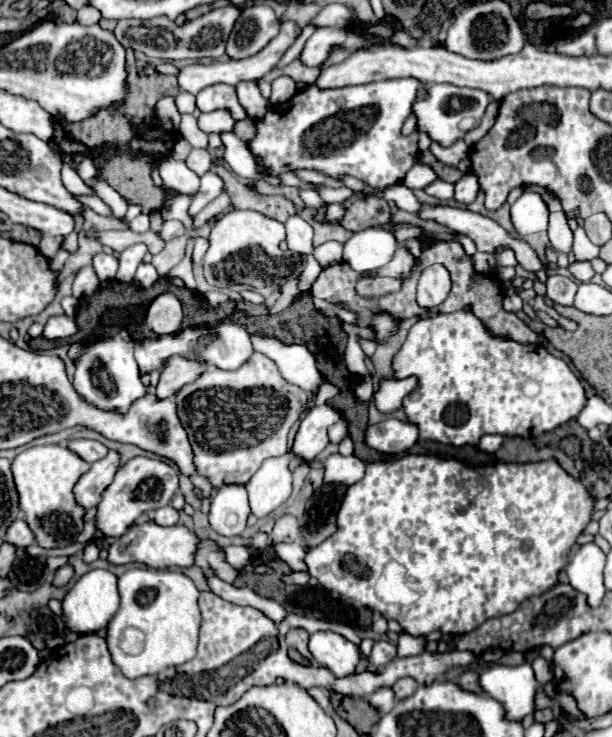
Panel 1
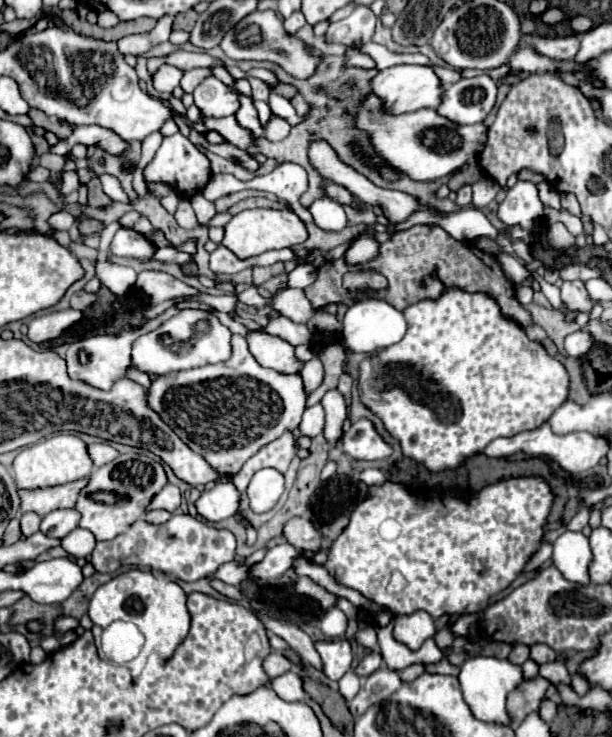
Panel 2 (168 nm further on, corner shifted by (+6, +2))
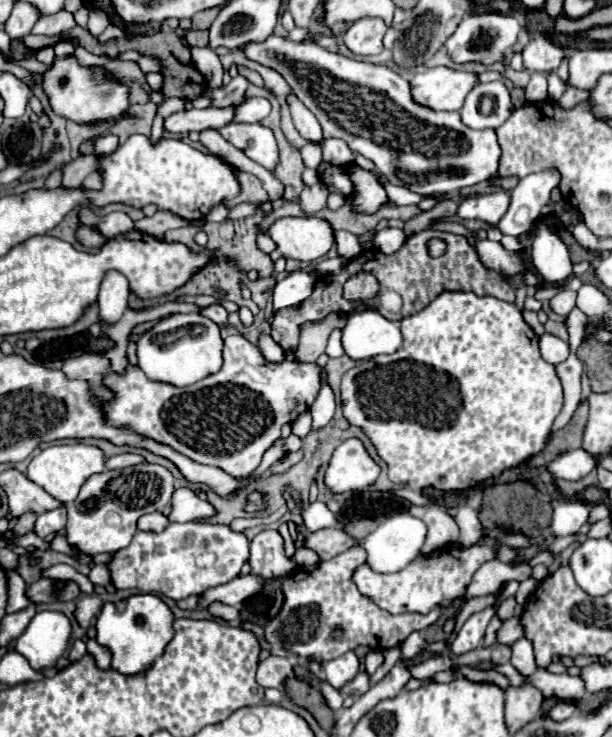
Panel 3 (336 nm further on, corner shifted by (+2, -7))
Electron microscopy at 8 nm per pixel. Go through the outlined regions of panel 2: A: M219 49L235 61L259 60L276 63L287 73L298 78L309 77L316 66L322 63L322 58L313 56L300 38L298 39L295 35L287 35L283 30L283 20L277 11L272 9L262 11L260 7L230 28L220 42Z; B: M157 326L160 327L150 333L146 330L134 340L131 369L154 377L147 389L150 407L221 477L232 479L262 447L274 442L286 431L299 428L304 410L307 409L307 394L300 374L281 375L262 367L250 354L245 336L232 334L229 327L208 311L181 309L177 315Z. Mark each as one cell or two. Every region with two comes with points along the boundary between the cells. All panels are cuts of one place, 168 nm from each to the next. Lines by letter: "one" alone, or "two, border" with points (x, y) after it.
A: one
B: two, border (233, 334), (230, 339), (231, 354), (226, 360), (176, 370), (154, 377)

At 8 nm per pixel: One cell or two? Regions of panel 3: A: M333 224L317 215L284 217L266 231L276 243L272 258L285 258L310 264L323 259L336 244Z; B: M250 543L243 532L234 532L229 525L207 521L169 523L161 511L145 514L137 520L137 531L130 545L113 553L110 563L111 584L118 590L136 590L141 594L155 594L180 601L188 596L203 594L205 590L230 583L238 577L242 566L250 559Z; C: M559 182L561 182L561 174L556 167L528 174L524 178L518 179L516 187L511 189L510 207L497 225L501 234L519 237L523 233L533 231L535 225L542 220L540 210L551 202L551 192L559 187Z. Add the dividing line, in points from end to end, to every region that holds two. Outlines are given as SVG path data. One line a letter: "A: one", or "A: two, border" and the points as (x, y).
A: one
B: two, border (168, 522), (159, 532), (137, 531)
C: one

